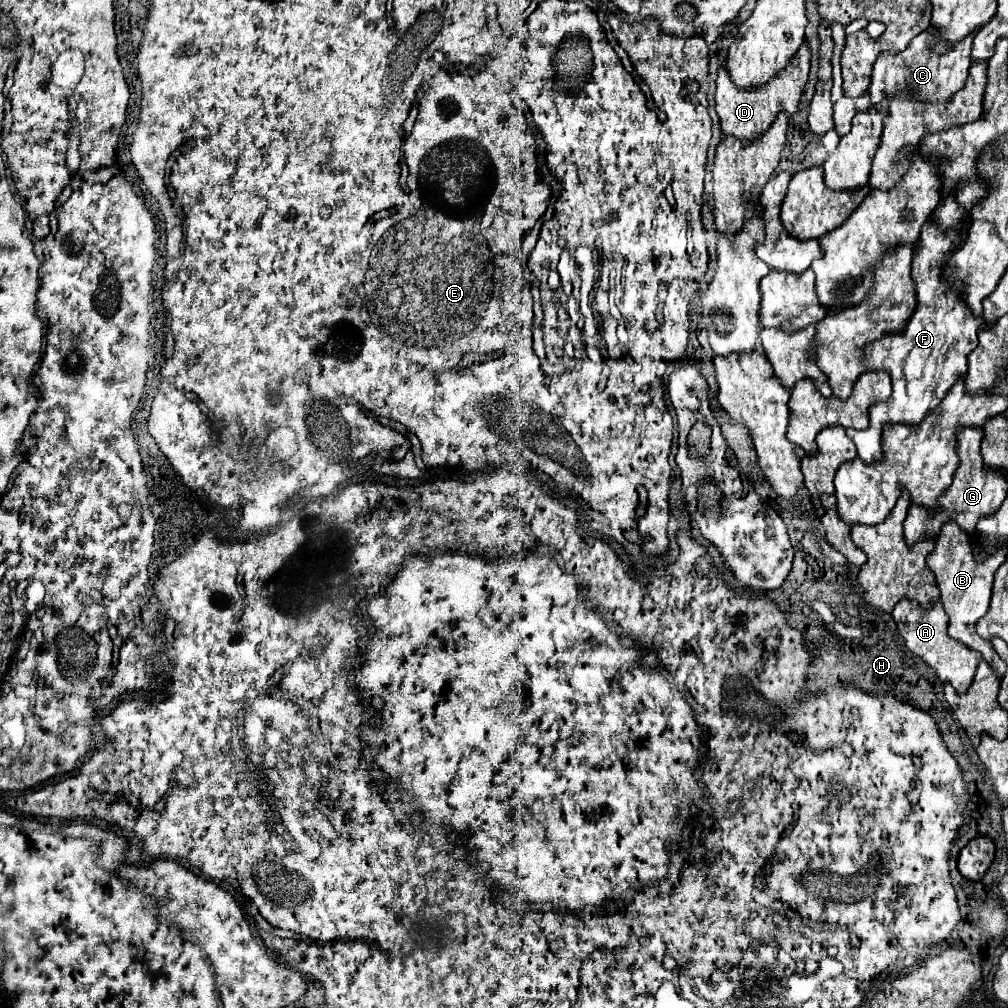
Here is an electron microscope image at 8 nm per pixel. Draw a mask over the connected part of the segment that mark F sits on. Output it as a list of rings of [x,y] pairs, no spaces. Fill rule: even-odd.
[[[950,196],[946,198],[932,222],[922,226],[922,248],[918,250],[916,258],[912,260],[912,280],[916,282],[916,310],[912,312],[906,328],[902,332],[888,332],[880,340],[874,340],[864,346],[862,352],[862,366],[866,370],[884,370],[892,378],[892,396],[884,402],[874,402],[870,406],[870,426],[866,430],[846,430],[848,438],[856,444],[858,456],[864,464],[880,462],[882,452],[882,430],[884,424],[908,424],[918,426],[946,396],[946,392],[964,378],[966,372],[966,356],[978,344],[978,328],[984,326],[984,318],[972,316],[968,306],[952,292],[944,288],[940,280],[940,272],[946,266],[946,254],[952,248],[950,238],[944,236],[948,228],[960,228],[964,218],[964,210],[956,206],[956,200]]]

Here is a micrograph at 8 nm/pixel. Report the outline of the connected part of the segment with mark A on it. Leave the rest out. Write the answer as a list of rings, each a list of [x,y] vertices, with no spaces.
[[[900,600],[894,606],[892,616],[894,616],[894,622],[898,626],[900,636],[904,638],[906,648],[912,654],[916,654],[920,660],[924,660],[928,666],[932,666],[934,672],[938,674],[938,680],[950,682],[956,688],[958,694],[966,694],[966,690],[972,682],[972,676],[976,672],[976,666],[982,660],[982,656],[980,656],[980,652],[970,650],[968,646],[964,646],[964,644],[960,644],[960,642],[956,642],[948,636],[948,632],[946,632],[948,616],[944,614],[942,604],[936,602],[930,612],[924,612],[924,610],[920,610],[920,606],[916,602]]]

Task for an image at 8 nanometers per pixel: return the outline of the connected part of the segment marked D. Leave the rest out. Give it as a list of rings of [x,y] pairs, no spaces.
[[[802,42],[798,52],[790,58],[784,72],[778,72],[774,76],[774,80],[770,80],[762,86],[754,86],[750,90],[742,90],[736,84],[732,84],[730,72],[728,72],[726,64],[722,64],[718,70],[718,76],[716,76],[716,112],[720,116],[722,132],[732,134],[742,140],[744,138],[752,140],[760,132],[764,132],[764,128],[768,128],[768,124],[772,124],[772,120],[776,118],[776,114],[780,110],[786,110],[788,114],[796,112],[804,84],[808,80],[808,70],[810,70],[810,50],[808,50],[806,42]]]

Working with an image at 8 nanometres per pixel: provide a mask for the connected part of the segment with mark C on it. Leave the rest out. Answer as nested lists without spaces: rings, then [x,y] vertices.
[[[928,32],[918,34],[904,52],[896,56],[882,56],[874,70],[872,70],[872,84],[868,88],[870,92],[870,102],[878,104],[880,100],[888,98],[910,98],[914,96],[920,102],[946,102],[950,96],[954,96],[966,82],[968,68],[970,68],[970,46],[972,46],[972,36],[966,36],[958,44],[954,44],[946,54],[938,56],[930,52],[930,40],[932,36]]]

